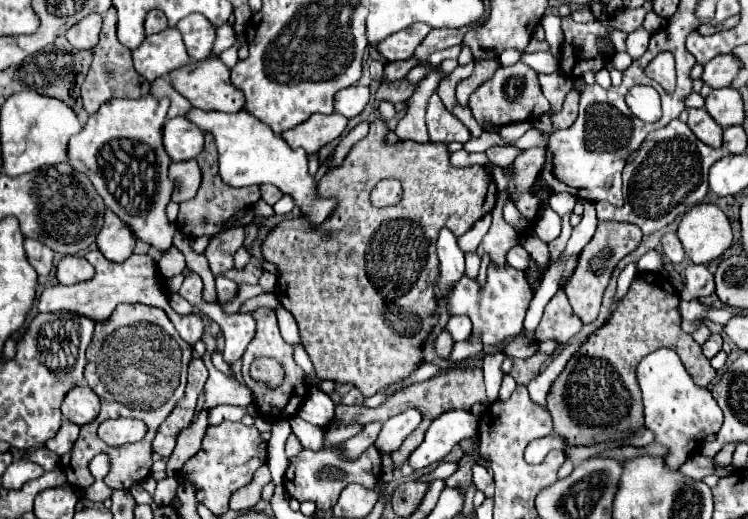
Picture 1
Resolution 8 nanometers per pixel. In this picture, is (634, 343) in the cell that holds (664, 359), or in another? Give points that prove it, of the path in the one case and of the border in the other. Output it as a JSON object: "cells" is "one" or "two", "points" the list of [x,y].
{"cells":"two","points":[[641,392],[637,377],[638,364],[648,354],[662,348],[669,348],[678,354],[682,364],[684,364],[684,368],[693,376],[696,384]]}

